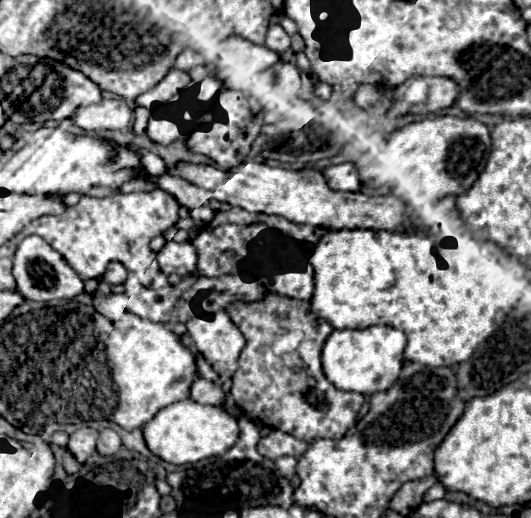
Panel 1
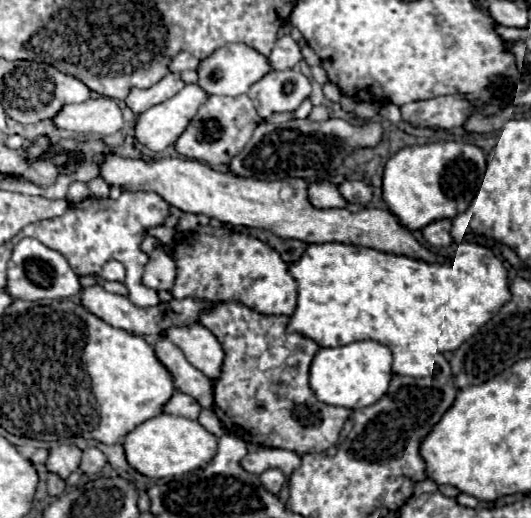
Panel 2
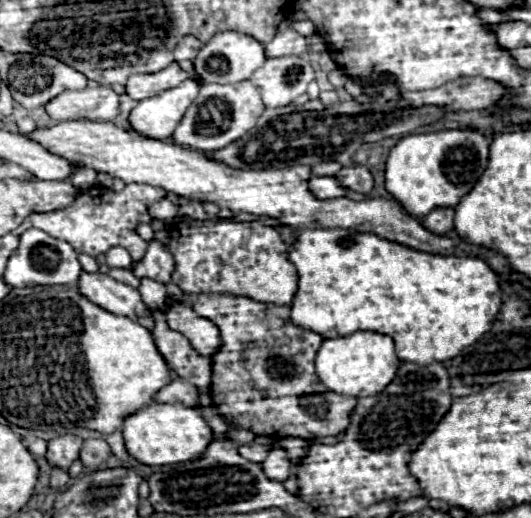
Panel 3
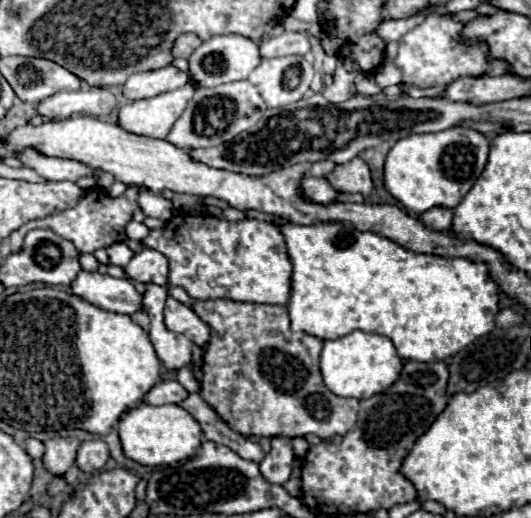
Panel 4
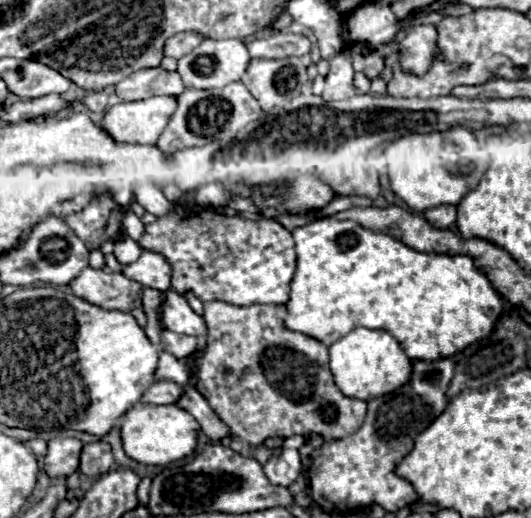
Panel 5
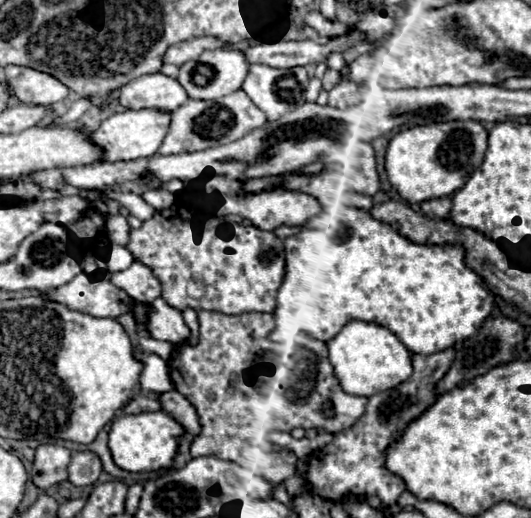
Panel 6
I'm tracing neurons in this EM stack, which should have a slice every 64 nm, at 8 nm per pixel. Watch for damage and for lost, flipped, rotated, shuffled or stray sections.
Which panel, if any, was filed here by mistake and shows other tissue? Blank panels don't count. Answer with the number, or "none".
none

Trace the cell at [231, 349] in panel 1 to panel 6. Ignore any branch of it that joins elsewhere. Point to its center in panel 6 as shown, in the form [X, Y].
[165, 323]

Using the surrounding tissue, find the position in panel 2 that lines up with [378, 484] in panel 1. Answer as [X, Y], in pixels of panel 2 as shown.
[363, 498]

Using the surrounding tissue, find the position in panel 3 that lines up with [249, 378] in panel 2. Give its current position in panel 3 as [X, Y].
[253, 366]

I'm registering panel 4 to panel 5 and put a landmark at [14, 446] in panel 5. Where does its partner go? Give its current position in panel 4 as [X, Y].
[8, 446]

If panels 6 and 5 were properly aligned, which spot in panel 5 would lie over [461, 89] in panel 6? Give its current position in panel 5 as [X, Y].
[452, 96]

